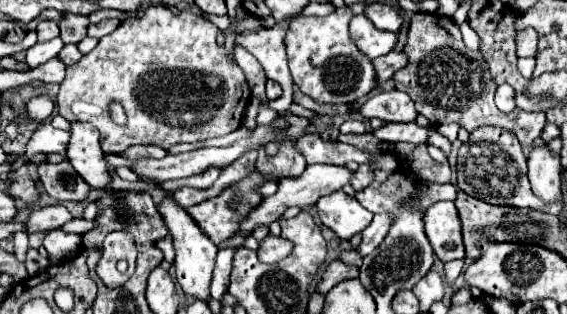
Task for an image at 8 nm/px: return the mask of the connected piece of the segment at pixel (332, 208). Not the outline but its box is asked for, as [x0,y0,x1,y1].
[316,191,374,241]

